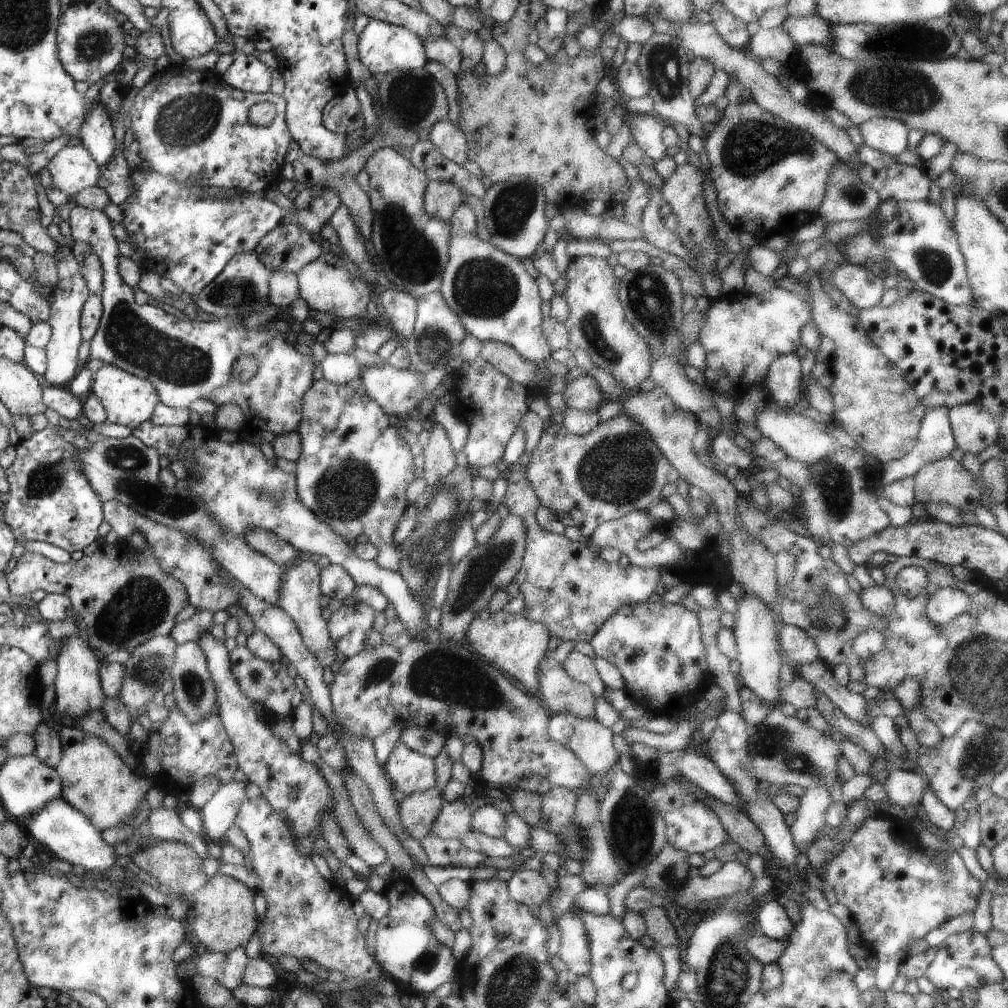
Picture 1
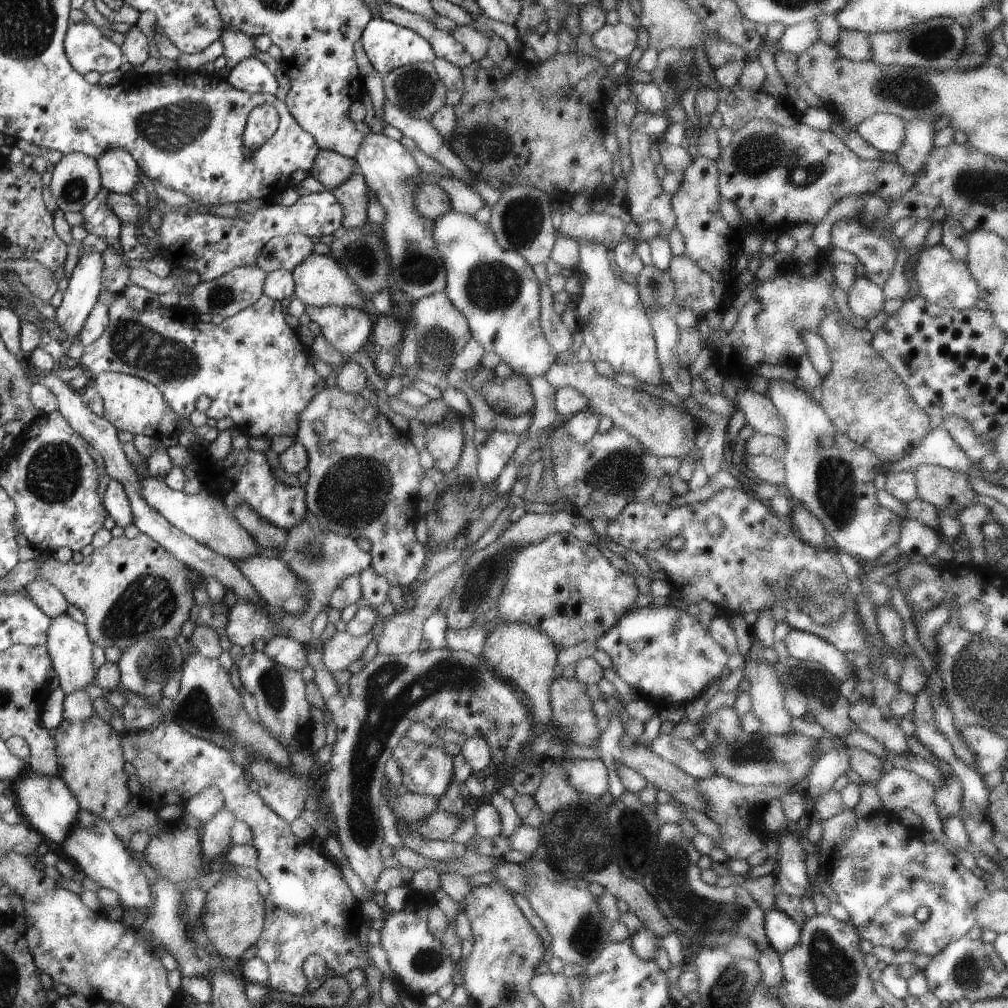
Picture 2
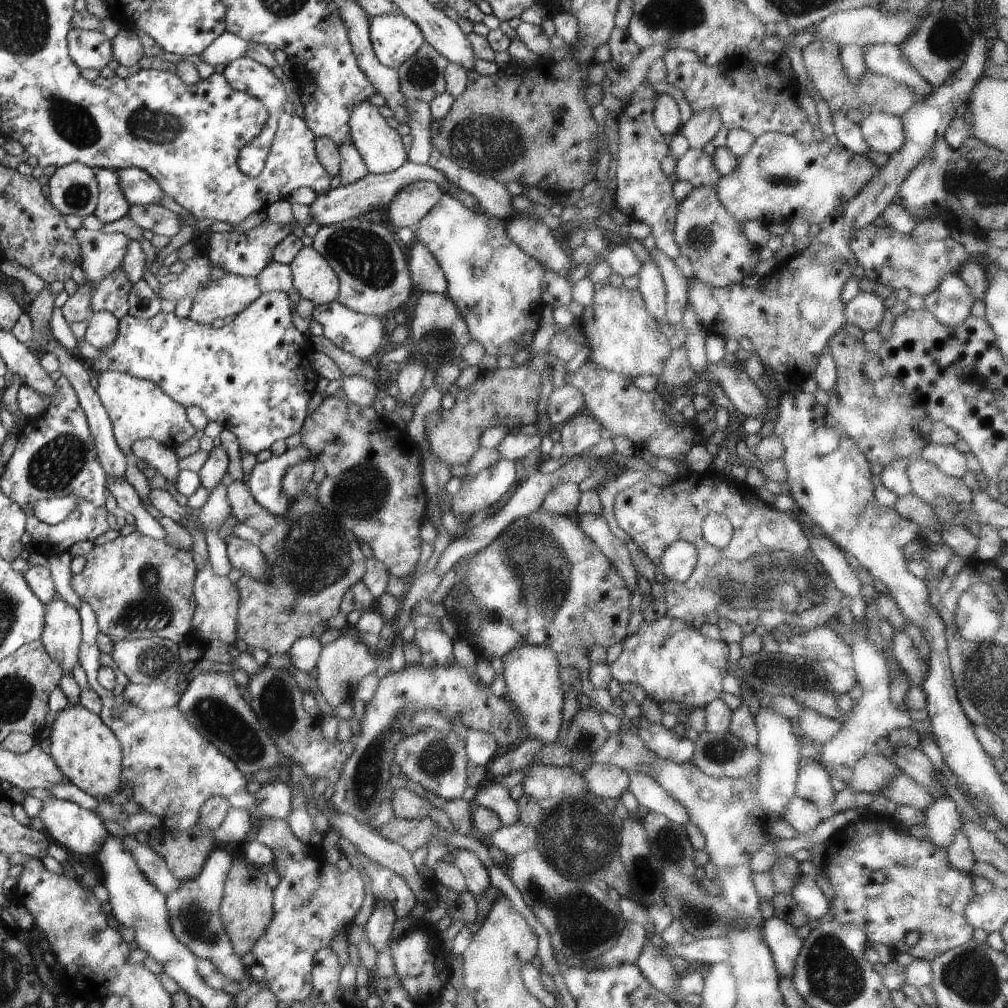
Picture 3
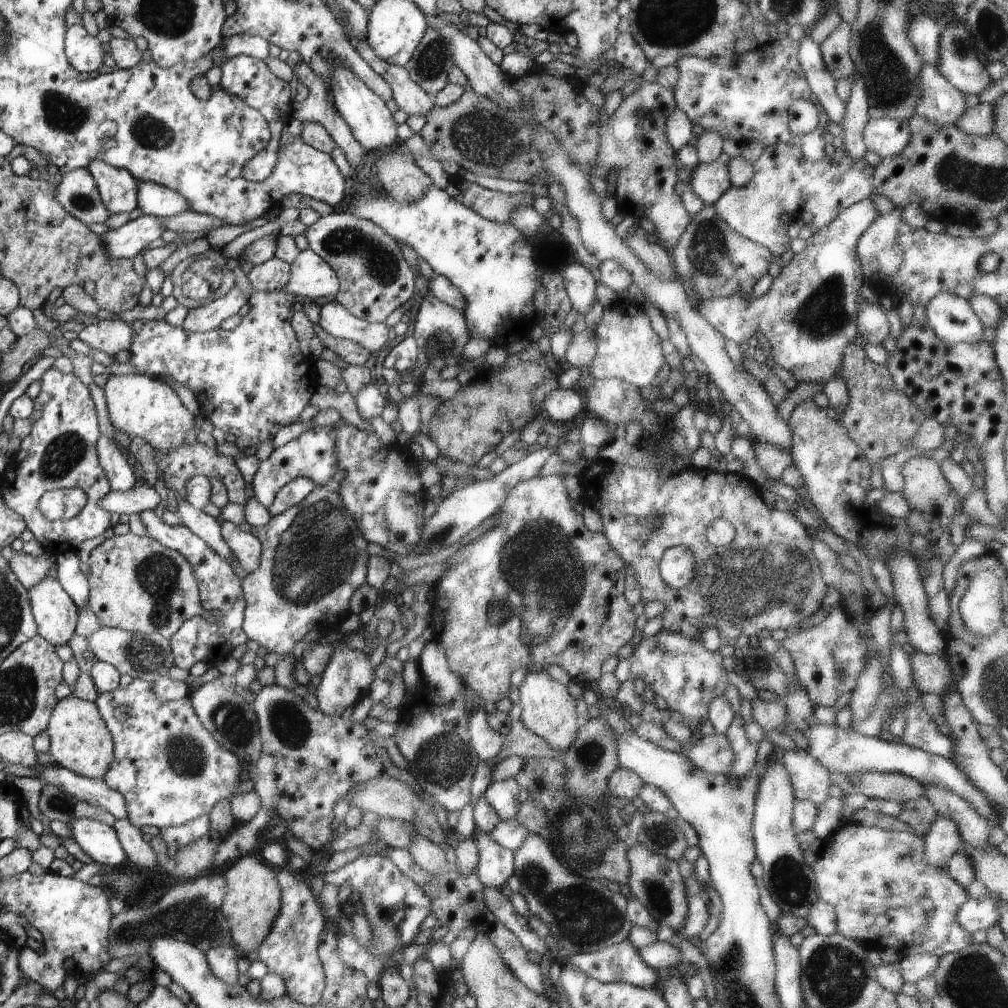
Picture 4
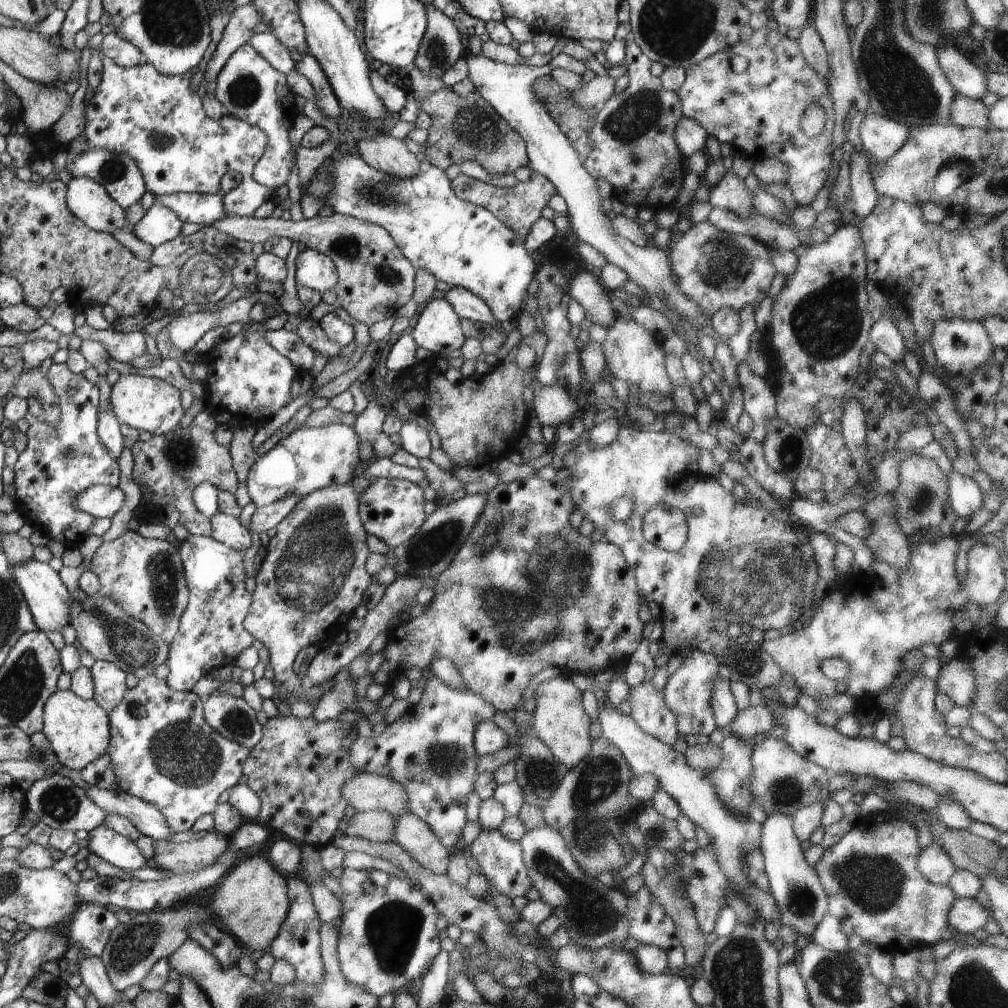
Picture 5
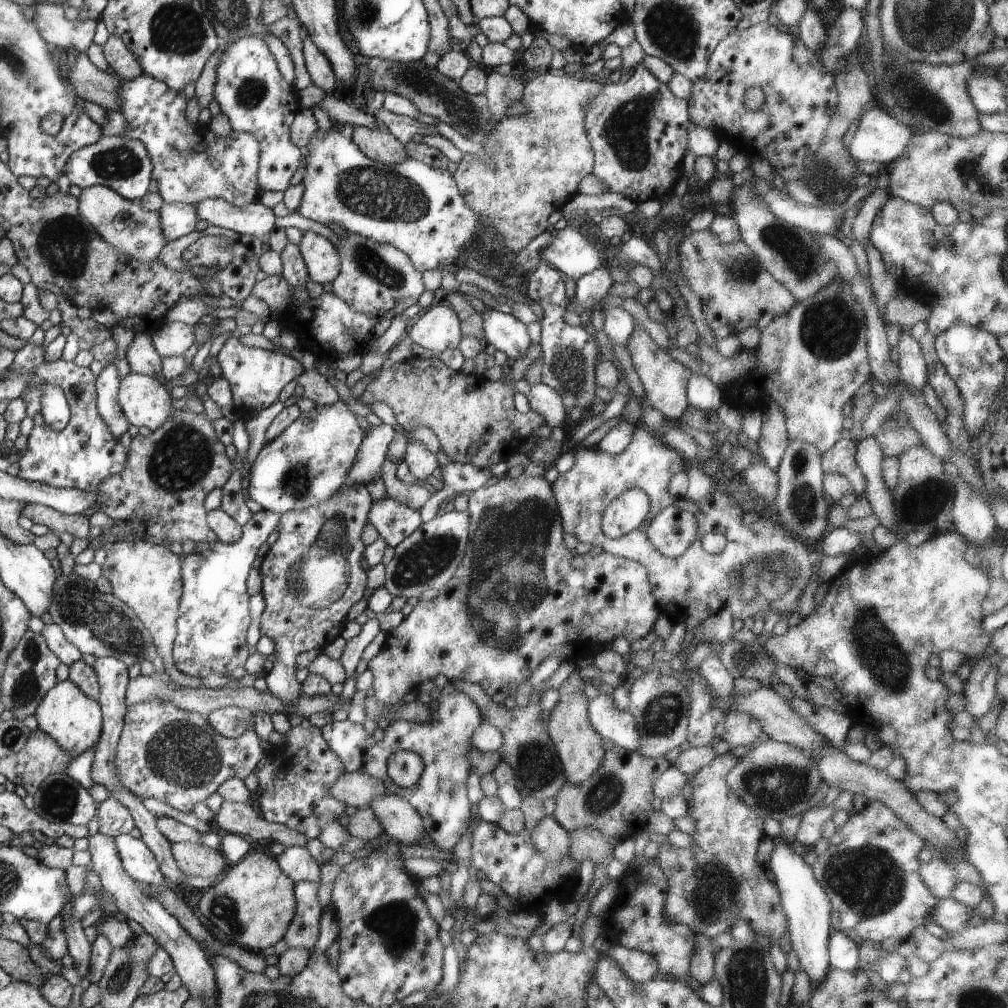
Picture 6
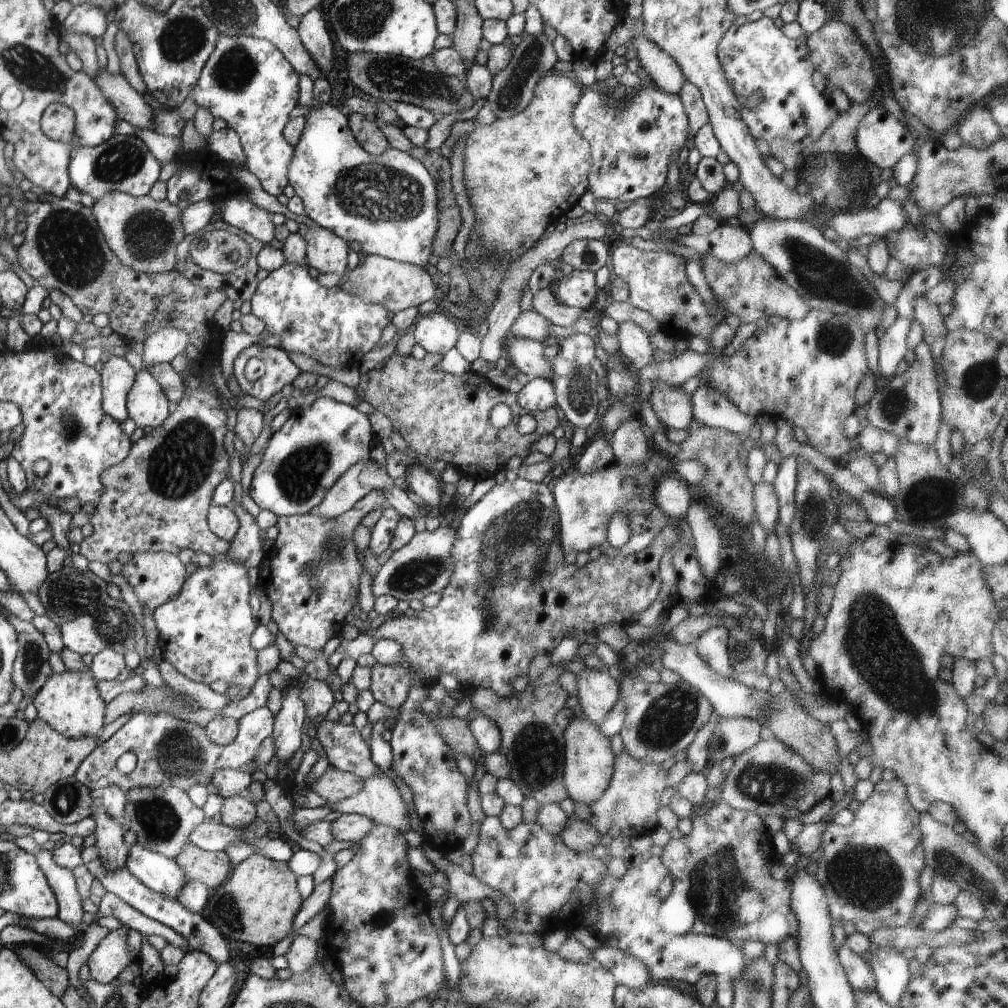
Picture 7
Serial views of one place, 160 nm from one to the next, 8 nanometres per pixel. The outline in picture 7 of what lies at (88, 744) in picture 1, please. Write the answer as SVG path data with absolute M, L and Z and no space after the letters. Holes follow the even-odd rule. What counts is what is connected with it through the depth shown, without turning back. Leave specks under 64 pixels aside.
M66 670L60 674L53 672L45 685L35 694L32 704L39 719L69 739L98 737L100 730L106 725L105 710L108 704L101 697L98 682L90 671L78 673Z

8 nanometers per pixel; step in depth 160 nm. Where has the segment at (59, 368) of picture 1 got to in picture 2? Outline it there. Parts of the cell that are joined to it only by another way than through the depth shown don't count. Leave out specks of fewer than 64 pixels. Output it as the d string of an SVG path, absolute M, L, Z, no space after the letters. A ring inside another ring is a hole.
M81 242L76 243L80 246L79 261L69 278L64 299L62 299L60 306L55 308L56 317L54 320L55 324L60 326L61 330L67 336L66 340L61 342L67 351L74 344L72 342L74 338L84 328L85 322L89 318L89 314L92 312L94 305L100 300L100 294L103 291L102 282L104 282L105 260L101 257L101 253L84 254Z

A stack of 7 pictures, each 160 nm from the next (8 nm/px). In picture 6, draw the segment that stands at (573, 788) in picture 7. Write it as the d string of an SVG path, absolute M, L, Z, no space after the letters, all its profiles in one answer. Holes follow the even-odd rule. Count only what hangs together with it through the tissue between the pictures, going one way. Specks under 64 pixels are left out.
M575 671L558 687L559 700L550 711L547 733L554 743L561 760L565 777L573 783L588 780L601 767L606 751L602 747L602 737L594 730L589 719L589 698L584 693L586 680Z

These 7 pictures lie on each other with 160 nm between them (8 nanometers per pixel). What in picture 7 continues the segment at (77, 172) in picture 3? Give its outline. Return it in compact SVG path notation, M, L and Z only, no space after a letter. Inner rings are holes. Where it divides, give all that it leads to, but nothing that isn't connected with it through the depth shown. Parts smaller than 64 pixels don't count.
M120 191L96 199L92 208L109 246L122 264L139 273L165 273L176 269L177 246L186 237L182 222L184 211L168 199L155 201L150 195L134 197Z

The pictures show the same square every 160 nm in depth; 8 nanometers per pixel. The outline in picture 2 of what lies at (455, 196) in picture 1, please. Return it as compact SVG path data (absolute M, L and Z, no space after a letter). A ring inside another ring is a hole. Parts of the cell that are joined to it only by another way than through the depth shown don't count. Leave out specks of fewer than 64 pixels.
M439 184L420 185L413 201L418 214L433 220L452 210L452 200L449 198L449 193Z

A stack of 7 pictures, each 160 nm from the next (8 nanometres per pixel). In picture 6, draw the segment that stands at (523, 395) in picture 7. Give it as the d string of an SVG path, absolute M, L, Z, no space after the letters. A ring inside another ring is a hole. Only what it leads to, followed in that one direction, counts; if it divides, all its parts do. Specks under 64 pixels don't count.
M541 382L531 386L531 390L526 396L531 410L542 415L545 424L551 426L551 428L554 428L554 426L563 427L566 424L570 410L556 390Z

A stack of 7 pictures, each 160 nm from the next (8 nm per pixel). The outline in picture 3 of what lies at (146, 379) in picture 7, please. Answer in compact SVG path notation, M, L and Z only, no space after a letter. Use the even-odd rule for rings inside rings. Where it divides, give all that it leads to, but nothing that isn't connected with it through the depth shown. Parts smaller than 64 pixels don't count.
M104 371L98 375L95 391L110 417L114 438L126 455L131 453L132 444L140 439L153 438L168 448L176 449L196 434L196 428L186 418L186 407L150 380L120 371Z

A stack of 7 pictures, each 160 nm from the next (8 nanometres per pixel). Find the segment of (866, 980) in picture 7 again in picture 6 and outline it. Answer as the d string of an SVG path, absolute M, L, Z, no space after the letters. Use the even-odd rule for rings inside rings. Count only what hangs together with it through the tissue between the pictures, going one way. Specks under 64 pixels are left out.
M832 930L828 954L830 964L834 968L850 972L864 967L858 955L858 945L844 931Z

